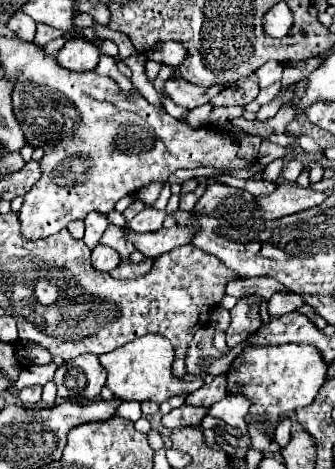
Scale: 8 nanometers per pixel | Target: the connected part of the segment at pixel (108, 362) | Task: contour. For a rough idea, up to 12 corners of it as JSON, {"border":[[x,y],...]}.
{"border":[[142,336],[102,354],[114,396],[156,402],[202,388],[172,376],[172,344]]}

